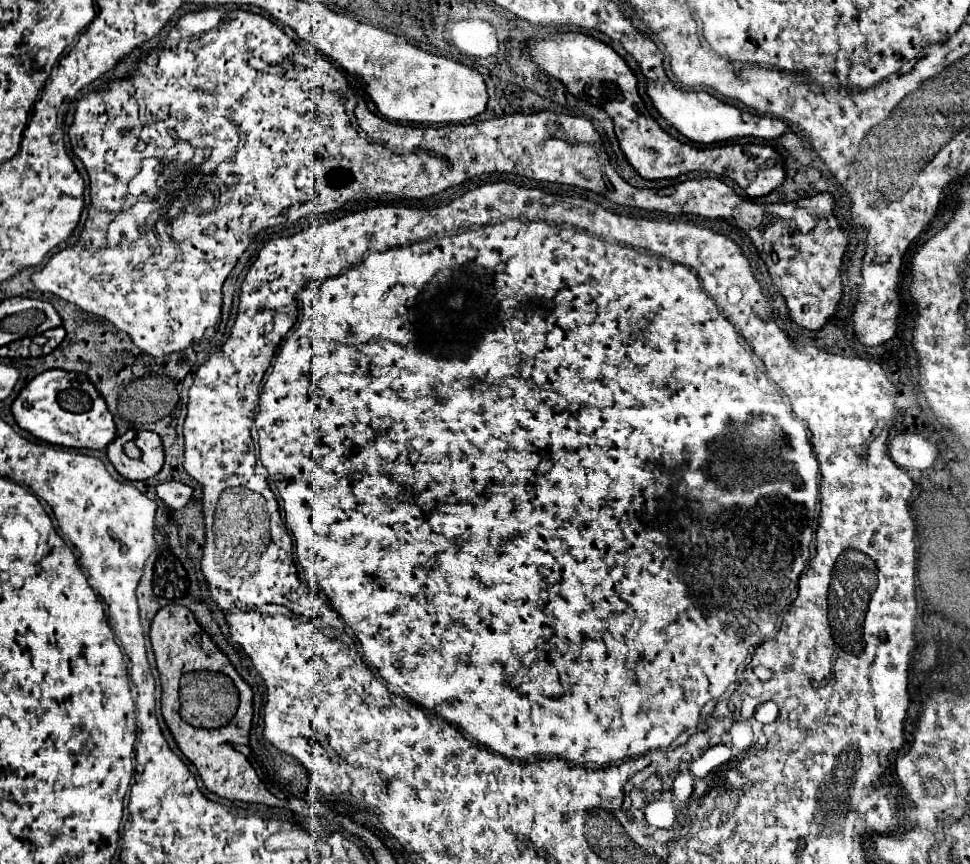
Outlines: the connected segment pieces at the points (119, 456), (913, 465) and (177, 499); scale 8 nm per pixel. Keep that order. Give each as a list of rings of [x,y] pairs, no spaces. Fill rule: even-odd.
[[[128,430],[126,434],[118,436],[106,446],[106,454],[120,476],[128,480],[146,480],[160,472],[164,464],[164,452],[162,452],[162,440],[154,432],[144,430]],[[128,440],[134,440],[134,444],[142,450],[142,456],[132,460],[124,454],[124,444]]]
[[[904,432],[888,442],[890,458],[904,470],[926,470],[938,458],[936,444],[928,442],[918,432]]]
[[[162,482],[156,486],[156,494],[162,502],[166,502],[170,508],[182,508],[192,498],[192,488],[182,482]]]

